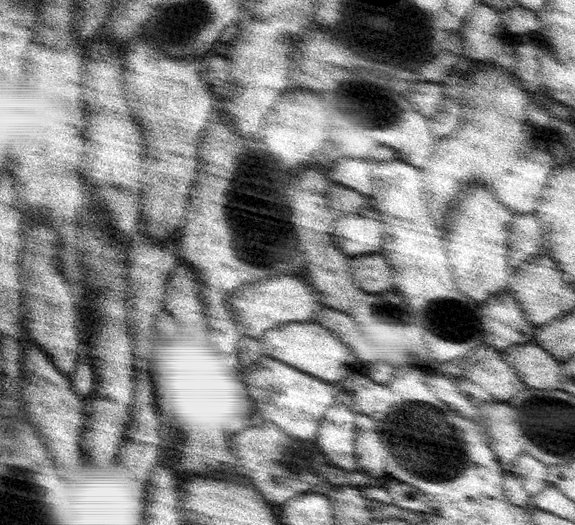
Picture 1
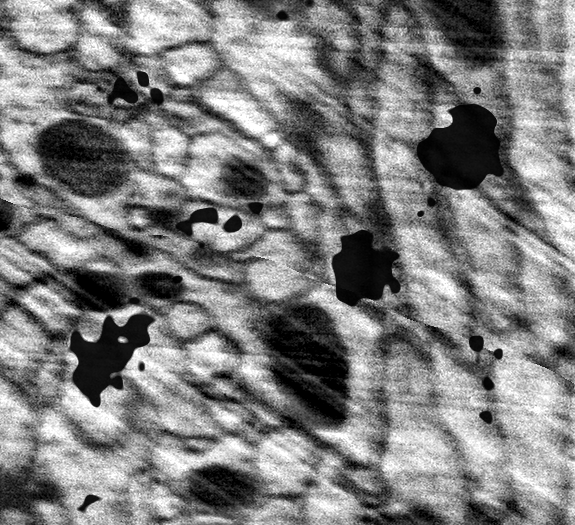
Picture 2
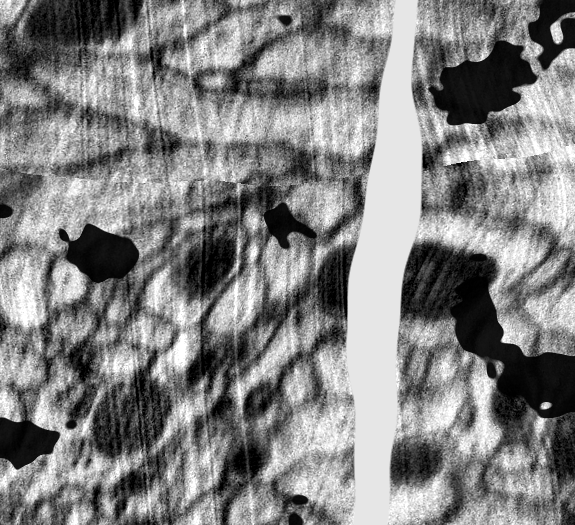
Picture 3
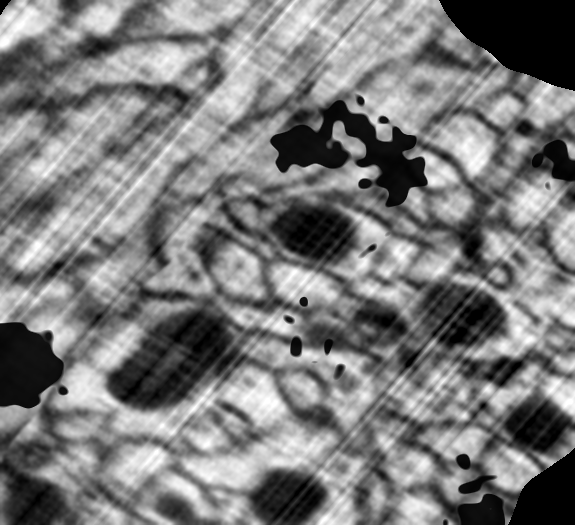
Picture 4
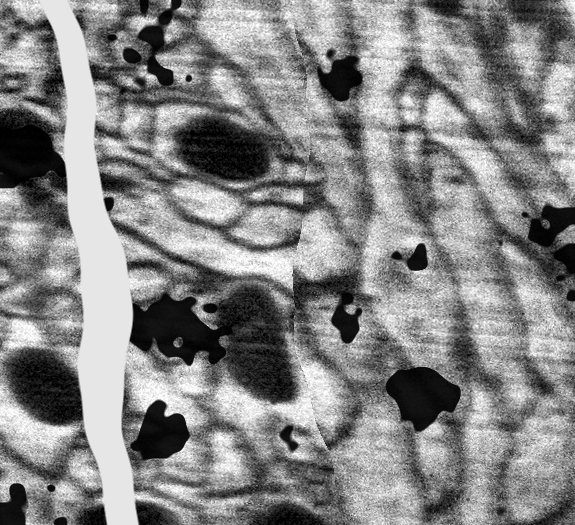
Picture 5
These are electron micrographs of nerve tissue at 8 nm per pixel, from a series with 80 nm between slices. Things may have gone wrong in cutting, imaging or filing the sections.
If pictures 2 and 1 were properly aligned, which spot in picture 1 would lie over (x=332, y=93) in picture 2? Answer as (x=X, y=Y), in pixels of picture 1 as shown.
(x=168, y=461)

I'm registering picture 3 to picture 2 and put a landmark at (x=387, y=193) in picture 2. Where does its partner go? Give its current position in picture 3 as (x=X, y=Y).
(x=235, y=139)

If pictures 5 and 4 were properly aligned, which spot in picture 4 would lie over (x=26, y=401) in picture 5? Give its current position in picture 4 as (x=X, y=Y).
(x=298, y=523)

